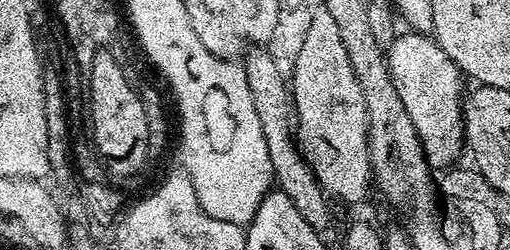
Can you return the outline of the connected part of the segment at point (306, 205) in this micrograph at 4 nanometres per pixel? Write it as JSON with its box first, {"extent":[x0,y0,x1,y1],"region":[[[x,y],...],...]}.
{"extent":[242,48,332,231],"region":[[[252,48],[243,55],[242,65],[246,72],[246,84],[250,84],[250,97],[254,100],[254,112],[258,112],[258,124],[262,128],[262,136],[266,136],[266,149],[270,151],[270,164],[275,185],[290,200],[294,200],[294,208],[306,219],[315,230],[323,231],[324,226],[332,222],[332,214],[328,211],[330,205],[312,170],[308,167],[294,137],[294,111],[290,101],[289,79],[278,74],[267,49]]]}

